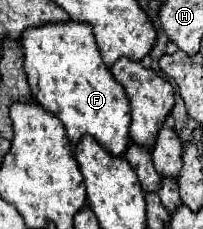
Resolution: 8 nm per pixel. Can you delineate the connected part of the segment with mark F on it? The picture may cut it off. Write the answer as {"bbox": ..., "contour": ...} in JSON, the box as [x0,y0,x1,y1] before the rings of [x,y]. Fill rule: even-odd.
{"bbox":[21,20,131,154],"contour":[[[69,20],[63,24],[31,28],[23,32],[21,46],[25,54],[25,72],[35,102],[65,124],[71,144],[77,144],[85,134],[89,134],[109,154],[125,154],[131,142],[131,106],[125,90],[105,66],[91,26]]]}

